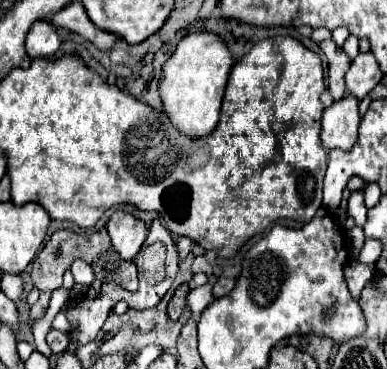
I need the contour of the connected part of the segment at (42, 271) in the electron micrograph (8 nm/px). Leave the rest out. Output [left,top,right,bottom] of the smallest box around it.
[31,228,111,318]

